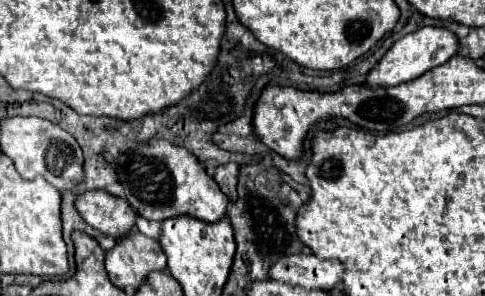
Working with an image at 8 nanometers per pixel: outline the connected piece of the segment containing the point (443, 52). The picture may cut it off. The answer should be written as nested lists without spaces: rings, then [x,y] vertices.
[[[422,27],[402,39],[398,39],[388,51],[386,55],[378,61],[378,65],[366,75],[364,85],[368,87],[394,87],[398,83],[406,83],[410,79],[420,77],[422,73],[442,65],[444,61],[448,61],[452,55],[456,55],[458,43],[454,39],[454,33],[450,33],[448,29],[442,27]]]

